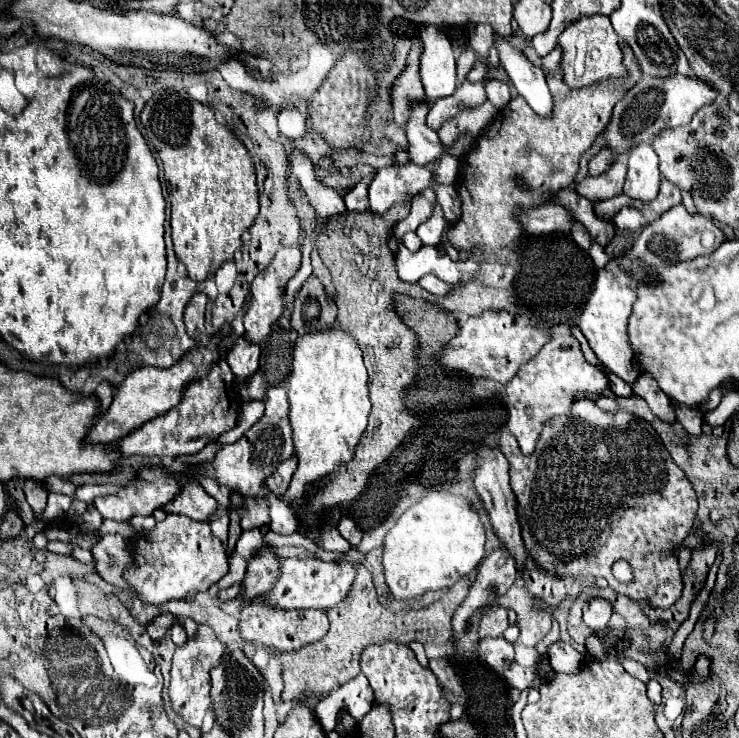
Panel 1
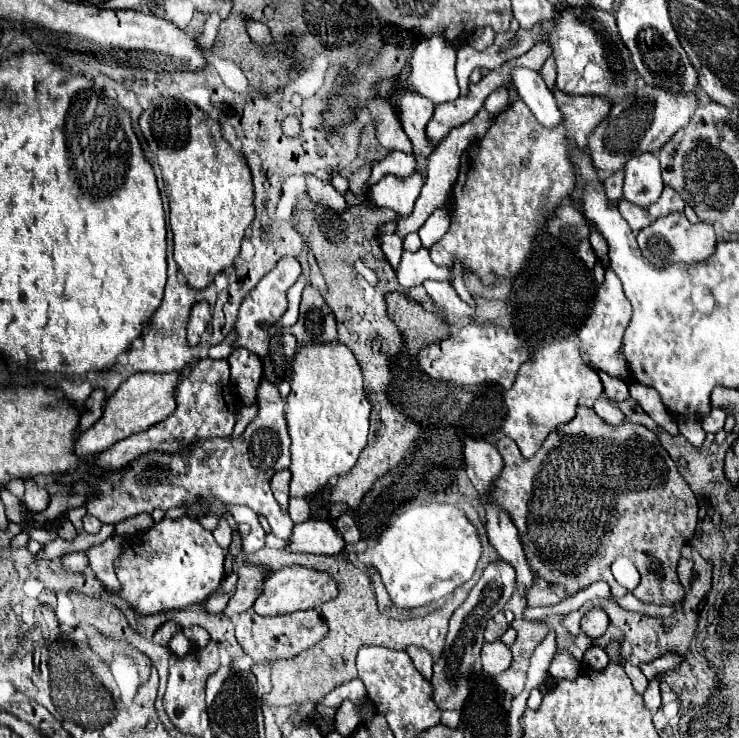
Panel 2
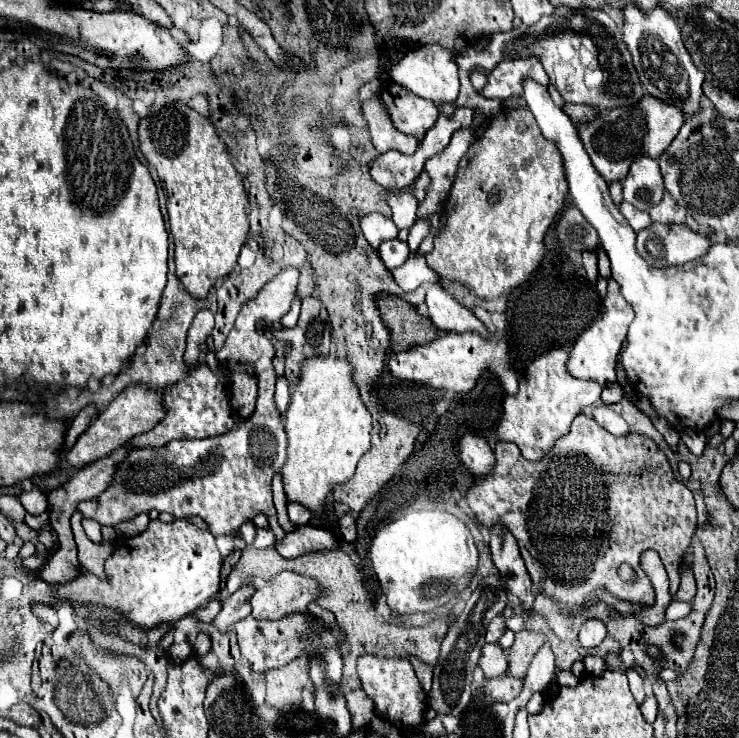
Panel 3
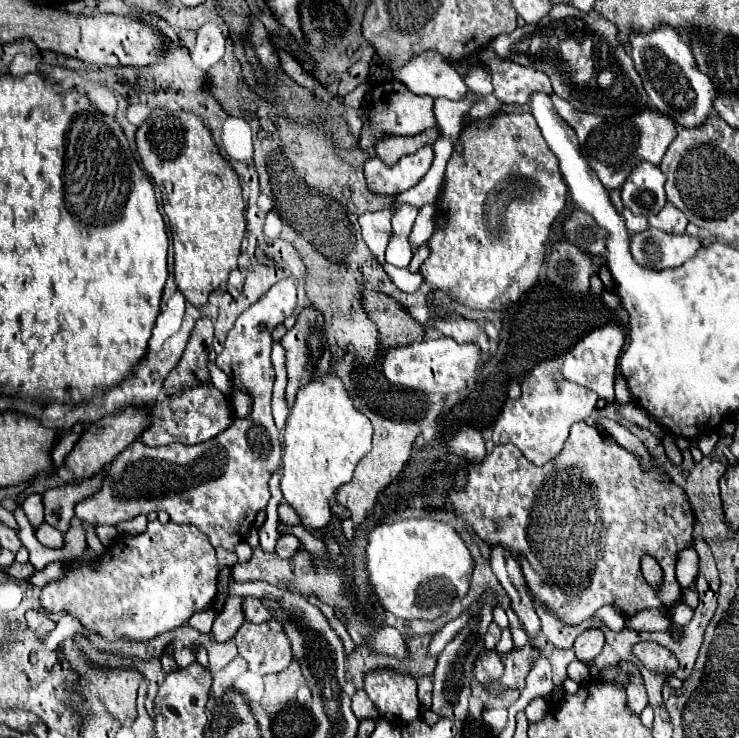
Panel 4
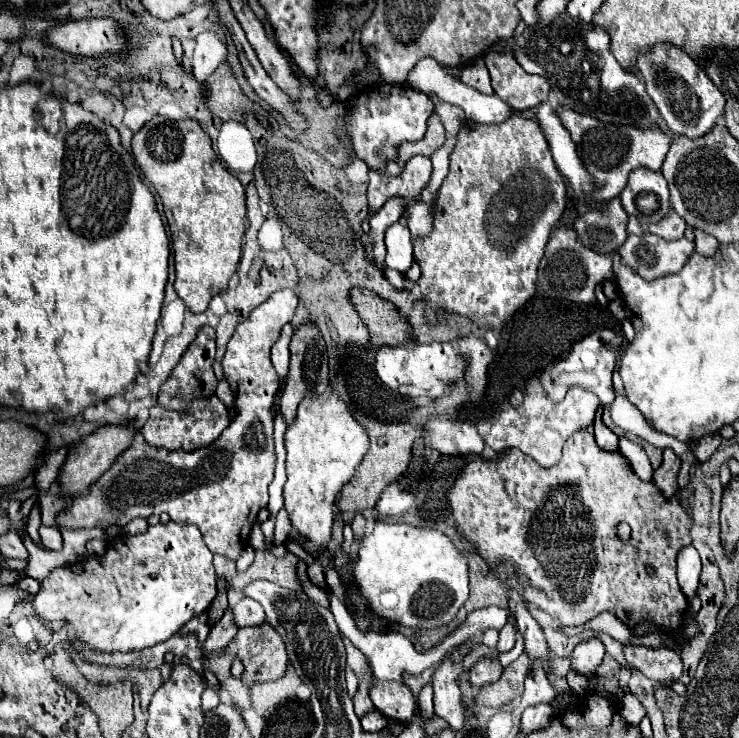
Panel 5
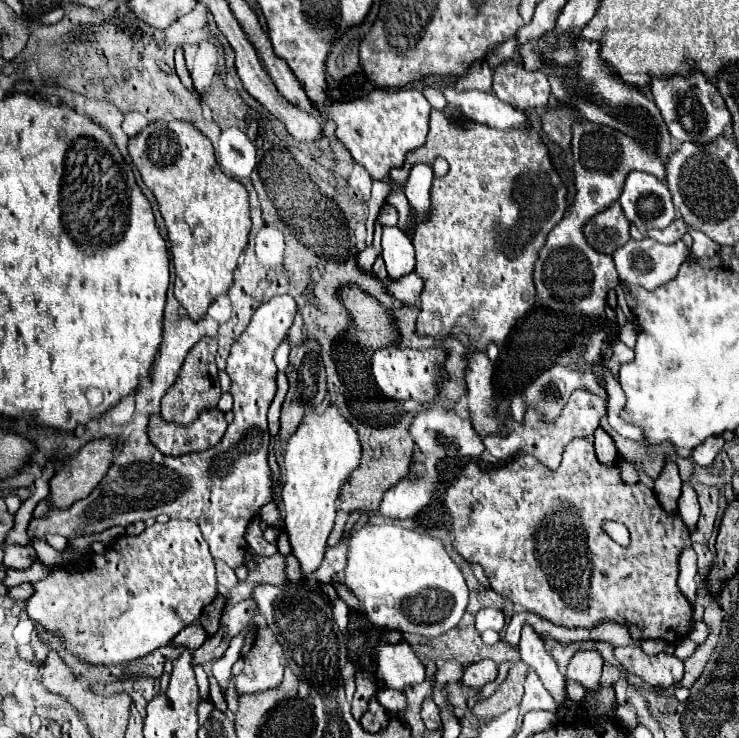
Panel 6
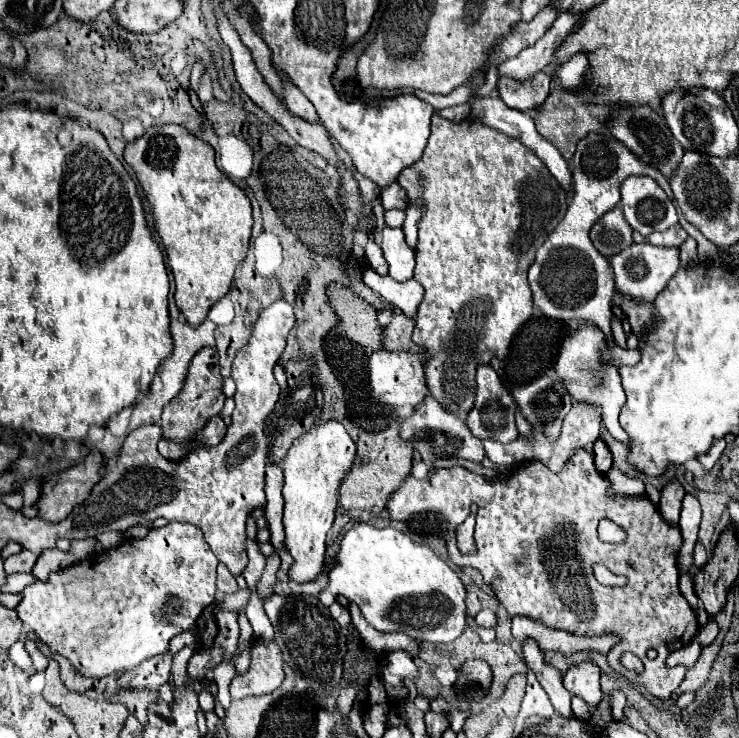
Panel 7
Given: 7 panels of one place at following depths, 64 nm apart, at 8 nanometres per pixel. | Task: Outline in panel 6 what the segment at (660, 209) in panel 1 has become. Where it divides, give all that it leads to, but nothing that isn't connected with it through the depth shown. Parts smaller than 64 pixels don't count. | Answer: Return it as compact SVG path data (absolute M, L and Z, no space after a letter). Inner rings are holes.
M676 218L670 226L666 226L662 230L658 230L658 228L648 230L648 236L662 242L662 244L672 244L672 242L680 240L684 234L686 234L686 224L684 224L682 218Z

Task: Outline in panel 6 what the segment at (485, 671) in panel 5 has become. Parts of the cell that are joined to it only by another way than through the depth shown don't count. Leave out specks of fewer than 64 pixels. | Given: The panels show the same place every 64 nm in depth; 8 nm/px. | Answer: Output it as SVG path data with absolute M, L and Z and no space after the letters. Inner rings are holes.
M480 660L480 662L470 664L464 672L468 672L468 676L464 676L462 682L464 682L470 690L480 690L484 684L496 680L496 676L498 676L498 666L496 666L496 662L492 662L492 660Z

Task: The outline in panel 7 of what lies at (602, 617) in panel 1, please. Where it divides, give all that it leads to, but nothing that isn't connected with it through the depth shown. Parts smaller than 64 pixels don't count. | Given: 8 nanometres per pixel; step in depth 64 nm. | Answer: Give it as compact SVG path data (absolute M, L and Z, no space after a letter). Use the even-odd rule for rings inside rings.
M584 660L570 666L564 674L564 686L570 694L578 694L580 698L584 698L590 708L594 708L602 700L600 668L594 660Z

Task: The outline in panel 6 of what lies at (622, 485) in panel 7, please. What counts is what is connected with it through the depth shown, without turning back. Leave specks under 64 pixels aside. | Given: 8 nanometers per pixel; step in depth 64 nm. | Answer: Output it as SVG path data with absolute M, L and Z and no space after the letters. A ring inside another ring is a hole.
M618 458L618 464L620 464L620 472L622 472L624 480L628 480L630 484L638 482L638 474L636 474L634 466L632 466L628 460L624 460L624 458Z

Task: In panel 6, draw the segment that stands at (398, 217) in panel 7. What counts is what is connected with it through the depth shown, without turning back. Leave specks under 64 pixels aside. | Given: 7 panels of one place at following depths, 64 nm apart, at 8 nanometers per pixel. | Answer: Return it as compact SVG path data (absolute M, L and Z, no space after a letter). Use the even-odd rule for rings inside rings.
M384 204L382 210L380 210L380 216L378 216L378 224L380 226L396 226L398 223L398 212L394 206L390 204Z

